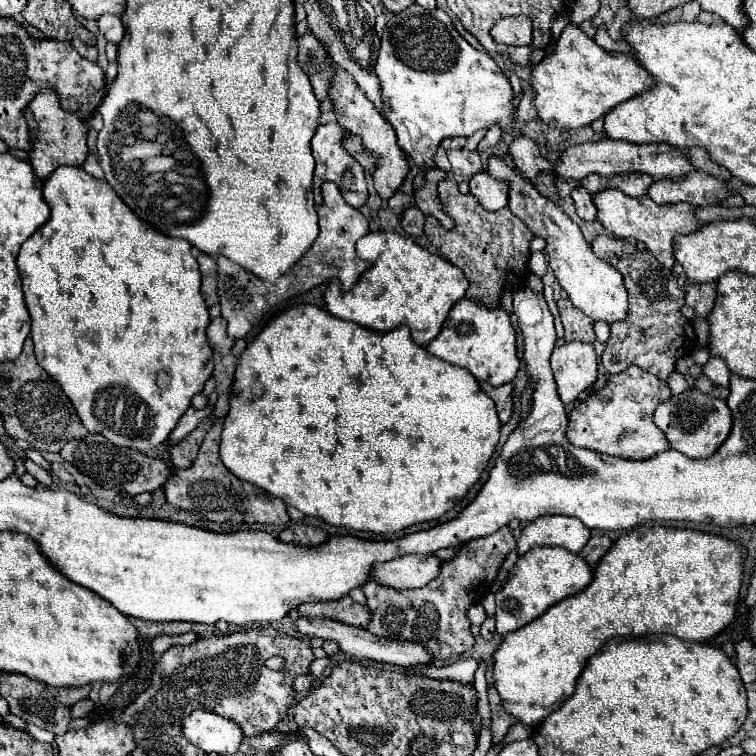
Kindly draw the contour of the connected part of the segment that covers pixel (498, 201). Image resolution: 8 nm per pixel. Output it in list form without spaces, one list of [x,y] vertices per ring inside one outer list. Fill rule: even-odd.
[[[479,172],[469,182],[471,194],[479,200],[479,204],[491,212],[500,210],[508,204],[507,180],[497,180],[487,172]]]

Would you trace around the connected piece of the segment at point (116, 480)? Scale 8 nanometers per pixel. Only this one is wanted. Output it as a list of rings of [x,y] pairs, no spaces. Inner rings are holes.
[[[87,434],[85,438],[69,440],[61,448],[61,458],[73,464],[81,474],[89,476],[101,488],[115,490],[115,492],[127,492],[129,496],[135,496],[141,492],[155,492],[171,476],[171,470],[163,460],[149,458],[147,454],[131,450],[131,448],[113,446],[101,434]]]

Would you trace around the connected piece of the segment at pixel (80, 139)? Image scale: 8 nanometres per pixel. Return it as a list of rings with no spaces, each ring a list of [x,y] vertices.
[[[45,90],[33,98],[33,102],[25,110],[27,122],[31,126],[31,166],[35,174],[41,180],[47,180],[51,172],[55,172],[59,166],[81,166],[87,158],[87,132],[89,124],[79,120],[75,114],[63,110],[59,106],[57,94],[51,90]]]

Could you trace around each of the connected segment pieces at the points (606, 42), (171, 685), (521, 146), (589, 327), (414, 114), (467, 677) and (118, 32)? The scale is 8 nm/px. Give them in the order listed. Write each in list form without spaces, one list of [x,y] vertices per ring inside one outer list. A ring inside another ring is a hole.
[[[601,27],[597,31],[594,39],[595,39],[595,42],[599,44],[599,46],[601,46],[607,51],[617,51],[617,52],[629,54],[629,55],[632,52],[631,47],[626,42],[613,41],[609,37],[605,27]]]
[[[271,626],[197,638],[189,646],[169,648],[157,660],[151,686],[123,710],[121,722],[131,728],[139,744],[139,740],[147,740],[149,736],[183,736],[181,720],[193,710],[205,708],[235,720],[245,736],[259,736],[287,716],[287,710],[295,702],[291,684],[299,674],[307,674],[313,660],[315,656],[307,638],[287,636]],[[271,656],[285,660],[283,670],[273,672],[265,666],[265,660]]]
[[[517,136],[511,140],[509,154],[513,158],[513,164],[521,172],[525,172],[527,178],[535,178],[541,170],[551,172],[551,168],[553,168],[553,164],[541,156],[539,146],[531,138],[525,138],[525,136]]]
[[[569,298],[557,300],[557,308],[565,328],[565,342],[573,342],[573,340],[581,340],[589,344],[595,342],[593,320],[589,320],[589,316],[585,316],[579,308],[575,308]]]
[[[413,4],[411,8],[395,14],[381,36],[381,50],[375,64],[375,72],[381,84],[381,102],[383,102],[383,114],[393,124],[399,146],[403,152],[417,164],[421,170],[413,178],[413,188],[419,190],[425,186],[425,172],[435,168],[435,152],[439,144],[449,136],[471,136],[473,132],[481,128],[491,128],[493,124],[499,124],[503,130],[511,128],[513,124],[513,90],[507,80],[507,76],[499,70],[495,60],[475,50],[453,26],[451,18],[435,8],[425,10],[419,4]]]
[[[467,658],[467,660],[457,660],[449,666],[419,666],[419,668],[413,668],[413,672],[419,672],[423,676],[429,676],[429,678],[437,678],[437,680],[455,680],[455,682],[461,682],[465,686],[473,686],[473,674],[477,670],[477,662],[473,658]]]
[[[105,14],[105,16],[101,16],[97,22],[99,22],[101,34],[103,34],[109,42],[113,42],[113,44],[119,44],[119,42],[121,42],[125,30],[123,30],[123,24],[121,24],[121,18],[119,18],[119,16],[109,16],[109,14]]]

